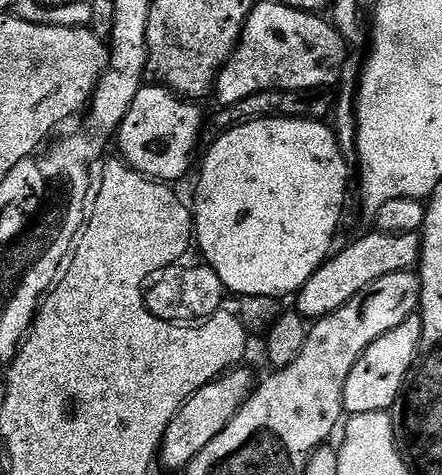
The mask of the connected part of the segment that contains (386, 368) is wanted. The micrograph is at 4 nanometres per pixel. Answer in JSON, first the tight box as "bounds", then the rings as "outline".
{"bounds":[342,314,422,416],"outline":[[[415,314],[409,316],[396,330],[388,330],[376,342],[360,354],[356,366],[352,366],[352,374],[348,374],[348,382],[344,382],[344,398],[342,407],[350,416],[368,414],[369,412],[385,412],[393,409],[394,403],[404,391],[404,385],[414,366],[418,354],[418,345],[422,342],[422,317]]]}

